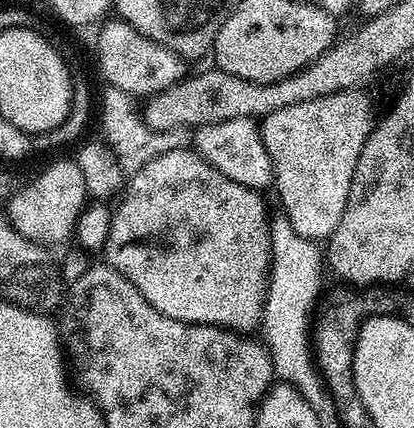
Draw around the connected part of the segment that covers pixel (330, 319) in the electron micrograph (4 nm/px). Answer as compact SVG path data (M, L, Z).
M380 290L352 291L353 293L343 296L337 303L329 306L315 321L312 336L313 358L327 386L327 391L334 399L335 407L340 411L343 411L357 397L352 363L359 336L359 324L382 308L379 306L383 303L383 297L377 291Z

